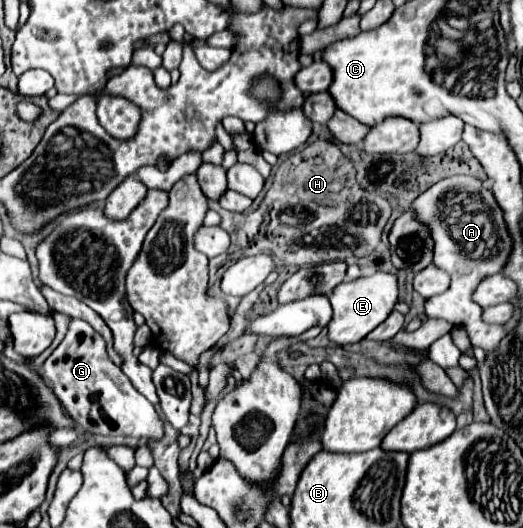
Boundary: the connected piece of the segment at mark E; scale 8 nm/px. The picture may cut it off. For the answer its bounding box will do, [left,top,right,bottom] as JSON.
[328,272,398,346]

